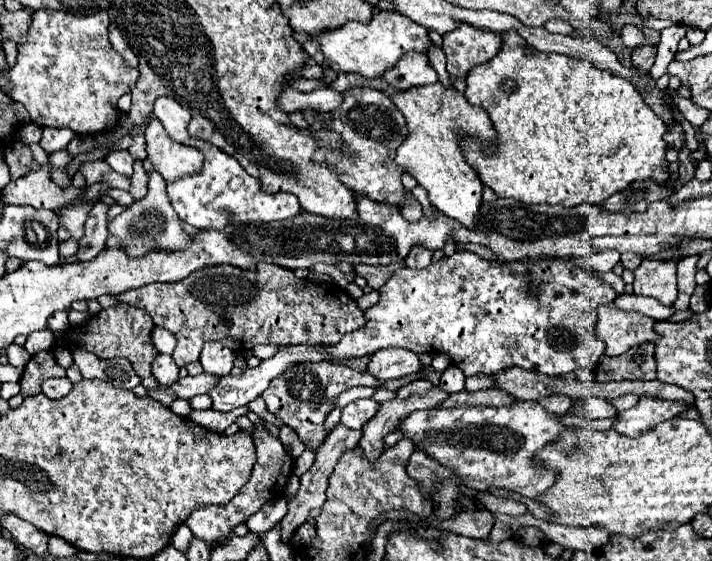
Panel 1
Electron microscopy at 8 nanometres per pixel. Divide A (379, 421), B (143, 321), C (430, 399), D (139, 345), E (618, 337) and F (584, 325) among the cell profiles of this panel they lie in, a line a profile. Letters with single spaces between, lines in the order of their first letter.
A C
B D
E
F

